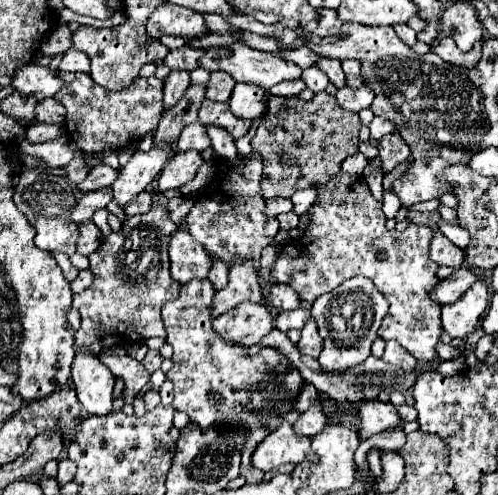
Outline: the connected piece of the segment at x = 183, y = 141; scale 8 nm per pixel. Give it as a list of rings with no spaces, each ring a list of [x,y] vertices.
[[[190,123],[182,129],[182,135],[176,143],[176,147],[180,151],[188,151],[188,149],[196,149],[196,151],[204,151],[210,147],[210,137],[206,133],[206,127],[202,123]]]

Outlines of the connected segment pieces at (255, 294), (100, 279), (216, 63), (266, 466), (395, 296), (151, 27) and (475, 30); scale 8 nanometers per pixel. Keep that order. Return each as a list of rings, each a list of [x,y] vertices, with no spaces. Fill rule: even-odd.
[[[236,261],[228,267],[228,285],[216,293],[212,313],[218,317],[242,301],[262,303],[258,271],[250,265],[250,261]]]
[[[152,207],[144,215],[134,215],[128,217],[122,223],[122,229],[118,233],[110,233],[108,237],[102,239],[100,247],[88,257],[90,259],[90,271],[94,273],[94,283],[74,295],[72,307],[80,311],[82,315],[82,325],[74,335],[74,347],[90,349],[92,353],[100,353],[108,345],[118,345],[118,343],[132,343],[132,341],[144,341],[150,337],[166,337],[166,329],[160,317],[160,309],[166,301],[172,301],[178,297],[178,281],[170,277],[170,263],[168,263],[168,241],[170,235],[178,227],[170,221],[170,211],[166,207]]]
[[[234,43],[230,47],[222,47],[222,49],[208,49],[204,53],[204,57],[198,61],[198,67],[206,69],[206,71],[224,71],[224,73],[232,75],[232,79],[238,83],[250,83],[250,85],[258,85],[264,89],[270,89],[272,85],[288,81],[288,79],[300,79],[300,73],[302,73],[302,69],[298,65],[288,63],[288,61],[280,59],[278,55],[252,49],[244,43]]]
[[[282,423],[274,433],[258,445],[252,455],[252,465],[262,471],[272,471],[282,463],[302,463],[318,461],[318,455],[310,449],[312,437],[298,435],[290,423]]]
[[[338,173],[316,189],[318,199],[314,207],[310,207],[312,223],[304,235],[292,239],[280,249],[280,257],[272,265],[272,281],[290,285],[300,299],[314,303],[322,293],[336,289],[344,279],[364,275],[374,281],[378,291],[390,303],[390,311],[382,319],[378,337],[384,341],[398,341],[420,363],[440,363],[436,345],[442,335],[442,307],[430,297],[430,293],[442,279],[436,275],[438,265],[434,265],[428,255],[432,229],[410,223],[406,231],[388,231],[382,203],[372,197],[362,177]],[[378,253],[384,253],[386,259],[380,261]]]
[[[166,3],[152,13],[152,17],[146,23],[146,29],[156,39],[162,35],[176,35],[186,39],[186,37],[202,37],[208,25],[198,11]]]
[[[456,1],[442,11],[440,27],[444,35],[452,37],[462,51],[470,51],[482,39],[482,25],[476,9],[468,1]]]

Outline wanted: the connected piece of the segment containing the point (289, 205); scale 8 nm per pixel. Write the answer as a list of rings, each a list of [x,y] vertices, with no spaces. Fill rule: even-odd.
[[[276,197],[276,199],[266,201],[266,215],[268,217],[276,217],[276,215],[288,213],[292,209],[294,209],[294,203],[290,199],[284,199],[284,197]]]

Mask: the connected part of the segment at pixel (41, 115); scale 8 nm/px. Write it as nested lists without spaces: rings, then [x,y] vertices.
[[[54,97],[45,99],[36,108],[36,120],[41,123],[62,125],[65,118],[65,108]]]

